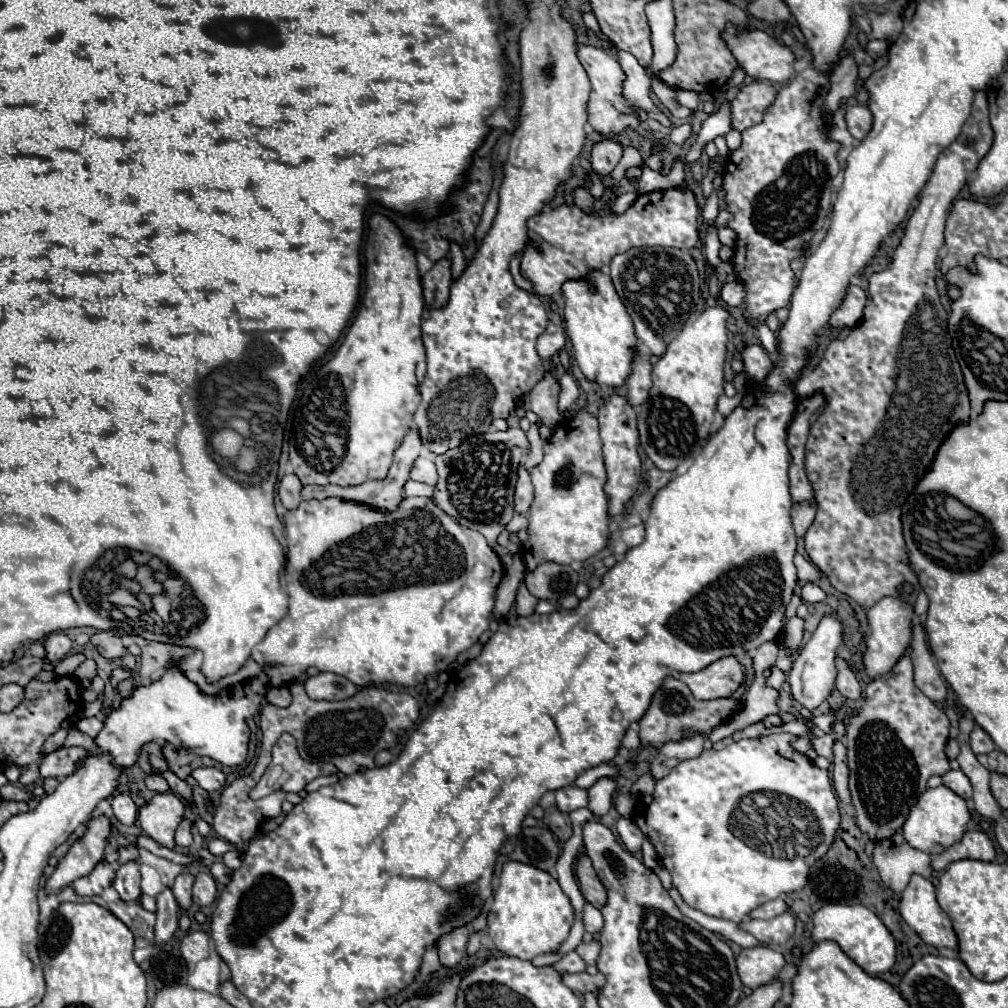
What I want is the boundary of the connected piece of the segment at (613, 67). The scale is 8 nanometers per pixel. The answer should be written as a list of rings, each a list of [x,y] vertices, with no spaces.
[[[578,45],[578,57],[592,83],[592,93],[588,101],[588,121],[594,127],[594,131],[598,131],[602,137],[618,137],[628,127],[636,129],[640,125],[640,117],[634,113],[628,99],[622,95],[622,85],[624,85],[626,75],[620,63],[608,51],[592,47],[592,45]]]

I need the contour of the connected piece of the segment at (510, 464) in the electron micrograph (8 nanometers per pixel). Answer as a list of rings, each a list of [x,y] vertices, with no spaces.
[[[518,429],[494,431],[468,437],[458,449],[436,457],[438,485],[434,487],[436,505],[458,519],[460,525],[482,533],[490,547],[496,545],[498,535],[514,515],[514,485],[522,457],[530,453],[526,433]]]

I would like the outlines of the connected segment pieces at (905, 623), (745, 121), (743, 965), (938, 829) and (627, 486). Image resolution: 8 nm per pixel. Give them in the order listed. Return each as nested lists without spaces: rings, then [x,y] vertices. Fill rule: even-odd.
[[[884,597],[874,607],[868,609],[870,633],[866,637],[864,667],[870,677],[880,677],[884,673],[890,673],[894,669],[894,665],[898,663],[898,659],[904,655],[904,651],[910,647],[912,617],[914,617],[914,607],[910,603],[906,603],[906,607],[904,607],[904,601],[900,601],[896,597]]]
[[[752,81],[740,87],[740,91],[730,101],[732,129],[742,133],[752,125],[762,123],[762,117],[766,109],[774,103],[774,99],[776,99],[776,87],[768,83]]]
[[[770,947],[742,949],[736,963],[738,963],[738,975],[742,983],[750,989],[758,989],[770,983],[778,975],[778,971],[786,965],[782,953]]]
[[[942,785],[936,789],[926,789],[918,797],[916,805],[910,809],[910,813],[902,825],[902,835],[910,847],[936,855],[936,853],[942,853],[944,849],[948,849],[950,845],[954,845],[954,841],[958,841],[958,837],[962,837],[968,821],[970,821],[970,813],[968,813],[966,801],[962,801],[962,797],[958,797],[954,791],[950,791],[948,787]]]
[[[612,395],[608,403],[602,405],[598,411],[600,421],[600,437],[602,437],[602,455],[606,465],[608,481],[604,485],[606,497],[608,497],[608,515],[610,519],[616,519],[624,513],[624,505],[632,499],[632,495],[638,489],[640,473],[642,473],[642,461],[638,455],[638,427],[636,427],[636,411],[626,405],[626,399],[620,395]]]

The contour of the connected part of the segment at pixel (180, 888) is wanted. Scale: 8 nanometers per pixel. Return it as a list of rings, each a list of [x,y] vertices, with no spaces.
[[[180,873],[174,883],[174,897],[182,909],[188,909],[192,905],[192,885],[194,885],[194,875],[190,873]]]

